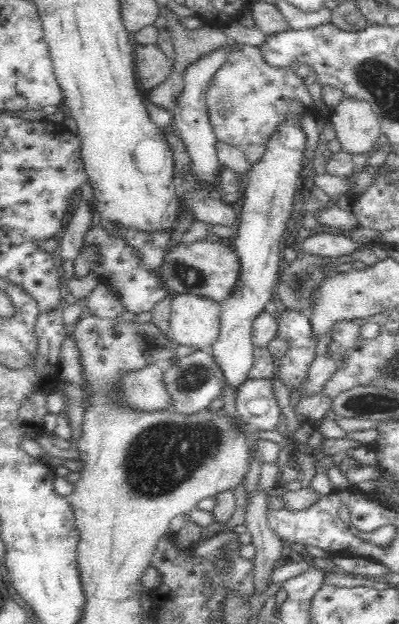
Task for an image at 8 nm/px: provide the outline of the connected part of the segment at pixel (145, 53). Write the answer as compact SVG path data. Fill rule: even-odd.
M135 43L133 58L138 79L148 90L158 87L171 73L171 64L157 43Z

